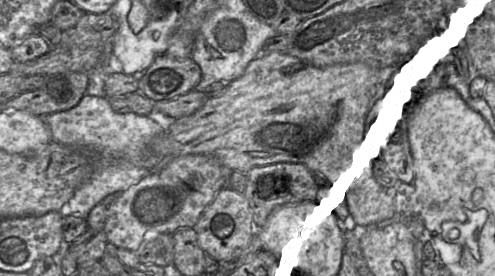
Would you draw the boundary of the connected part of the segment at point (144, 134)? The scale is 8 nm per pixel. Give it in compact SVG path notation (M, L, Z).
M84 95L80 102L67 111L51 113L39 116L50 130L52 141L67 146L72 149L89 149L101 156L101 167L93 176L84 182L74 193L73 197L66 205L65 213L86 219L90 211L102 200L114 193L122 193L129 187L139 183L143 178L158 174L162 168L174 158L161 158L154 152L154 139L157 138L164 129L149 116L141 116L130 112L120 114L113 110L111 102L106 97Z

